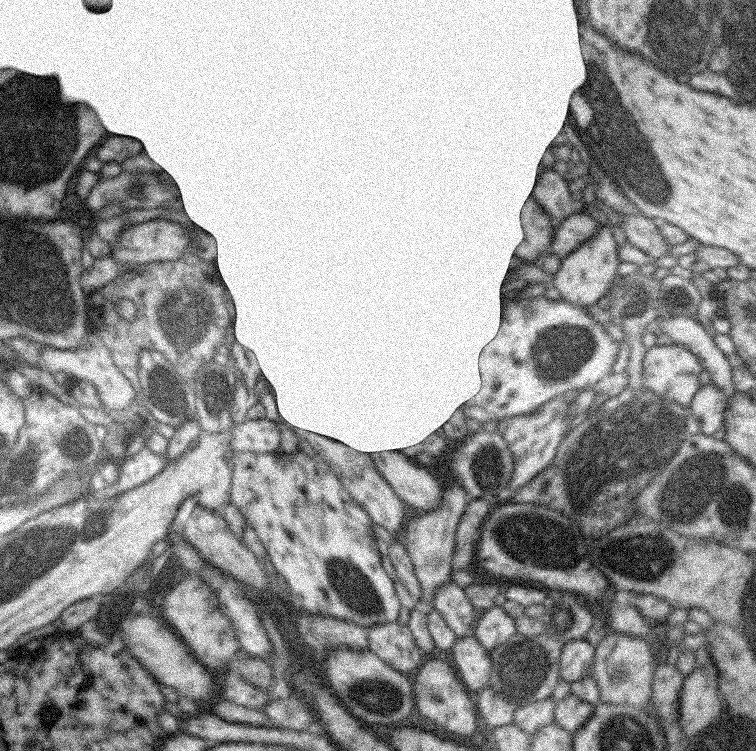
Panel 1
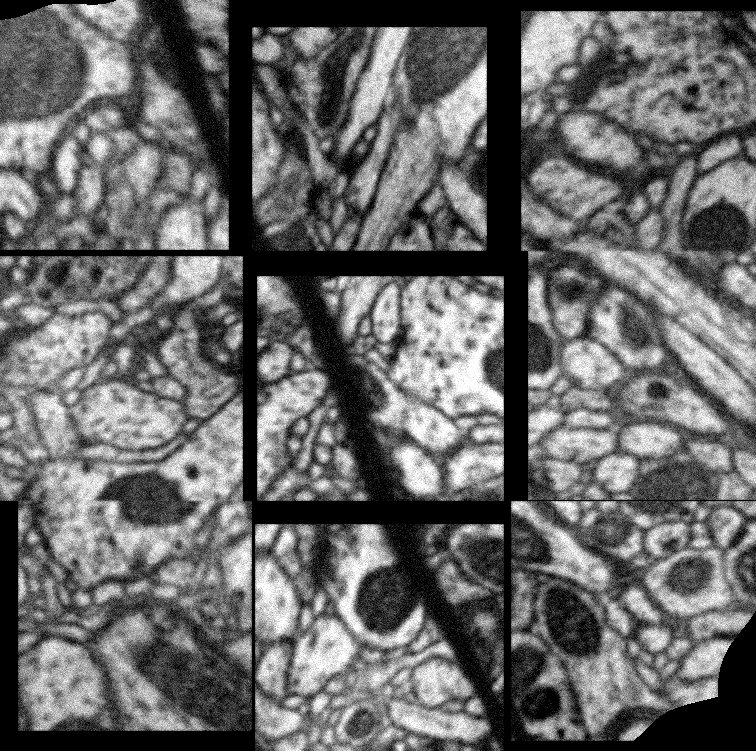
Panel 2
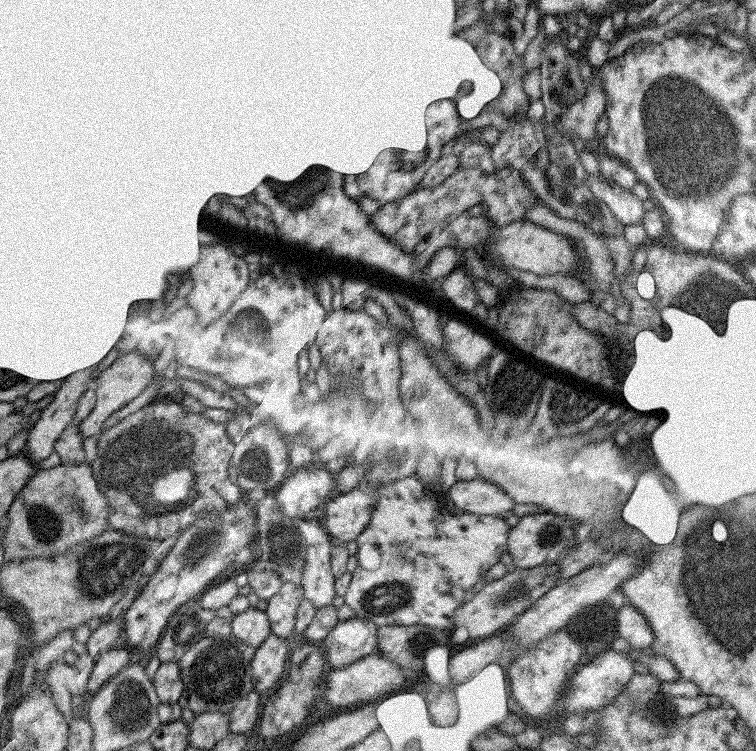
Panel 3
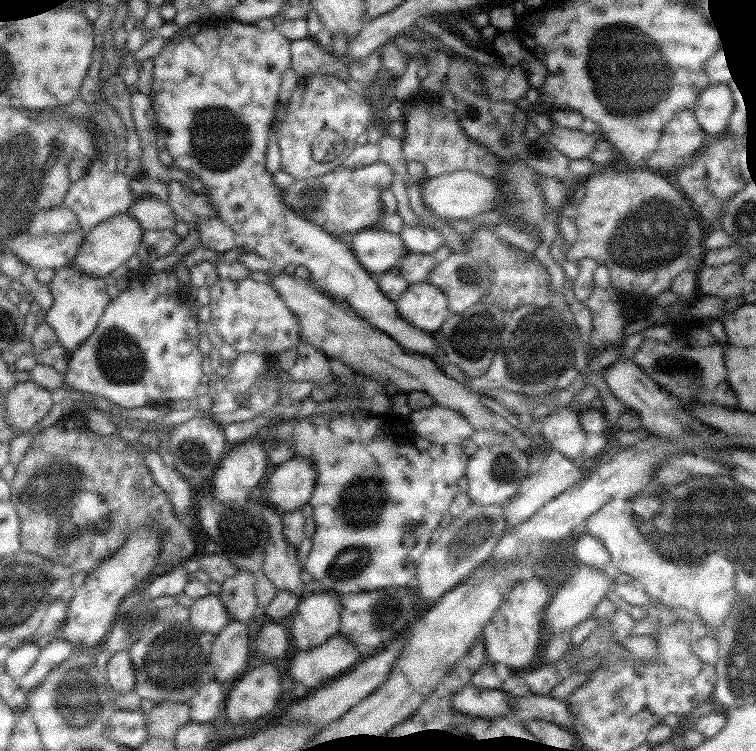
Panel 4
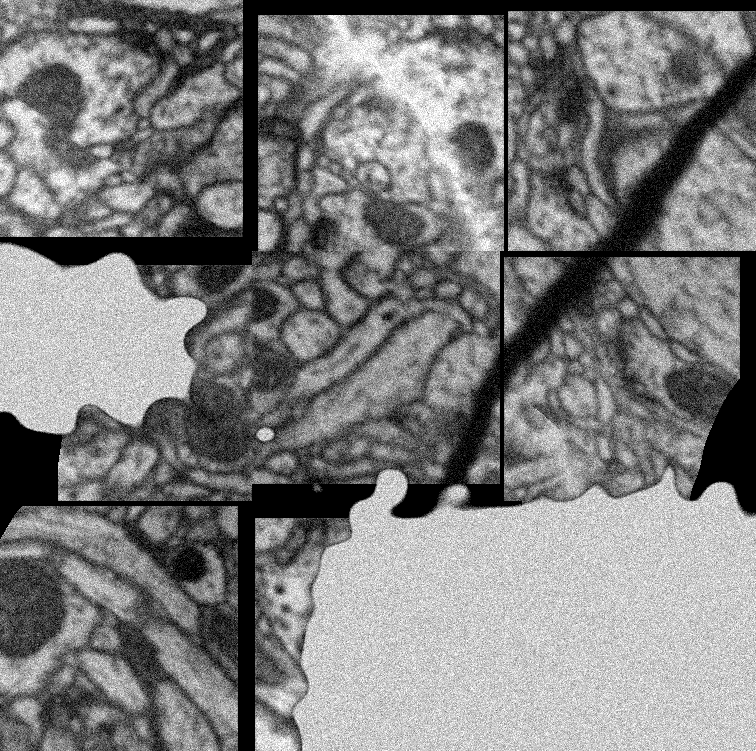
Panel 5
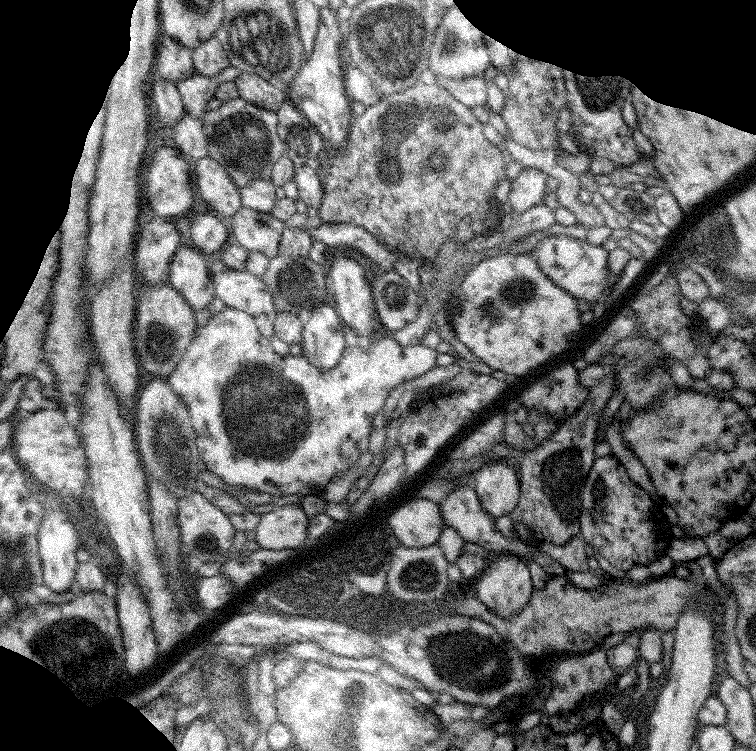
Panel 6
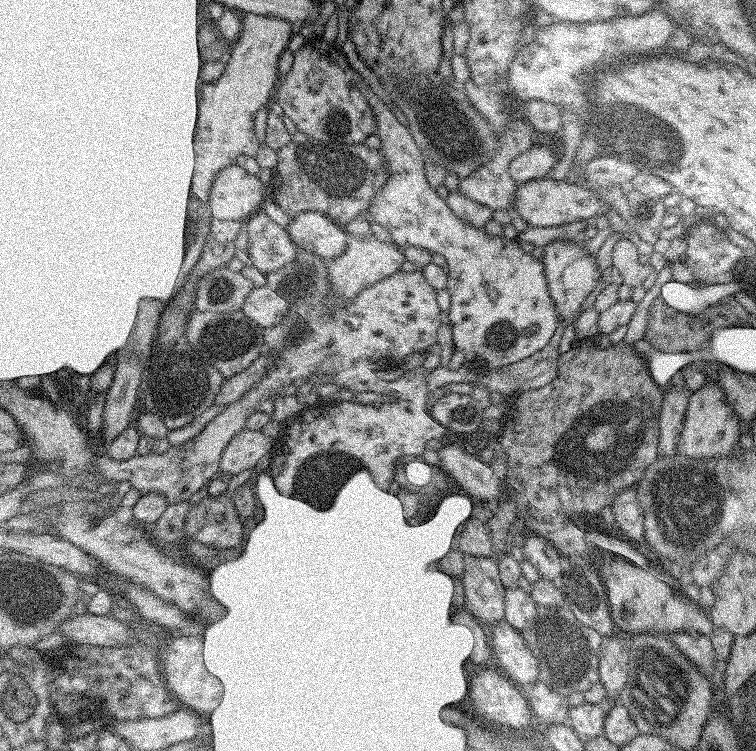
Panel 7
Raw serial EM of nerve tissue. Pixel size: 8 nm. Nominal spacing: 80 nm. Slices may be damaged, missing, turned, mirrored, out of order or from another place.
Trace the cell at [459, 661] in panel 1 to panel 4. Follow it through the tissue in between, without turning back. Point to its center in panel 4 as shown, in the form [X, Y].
[231, 651]

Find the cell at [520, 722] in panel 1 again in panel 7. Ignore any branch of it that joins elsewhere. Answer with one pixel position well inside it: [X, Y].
[586, 722]

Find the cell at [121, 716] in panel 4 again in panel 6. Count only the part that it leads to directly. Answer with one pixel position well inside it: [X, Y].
[210, 59]

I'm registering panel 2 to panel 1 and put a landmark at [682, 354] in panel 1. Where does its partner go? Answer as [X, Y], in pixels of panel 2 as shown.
[423, 699]

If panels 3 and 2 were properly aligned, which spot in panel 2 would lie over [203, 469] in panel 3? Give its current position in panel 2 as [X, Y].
[462, 601]

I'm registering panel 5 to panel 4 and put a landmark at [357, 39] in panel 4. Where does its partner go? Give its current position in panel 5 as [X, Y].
[330, 70]

